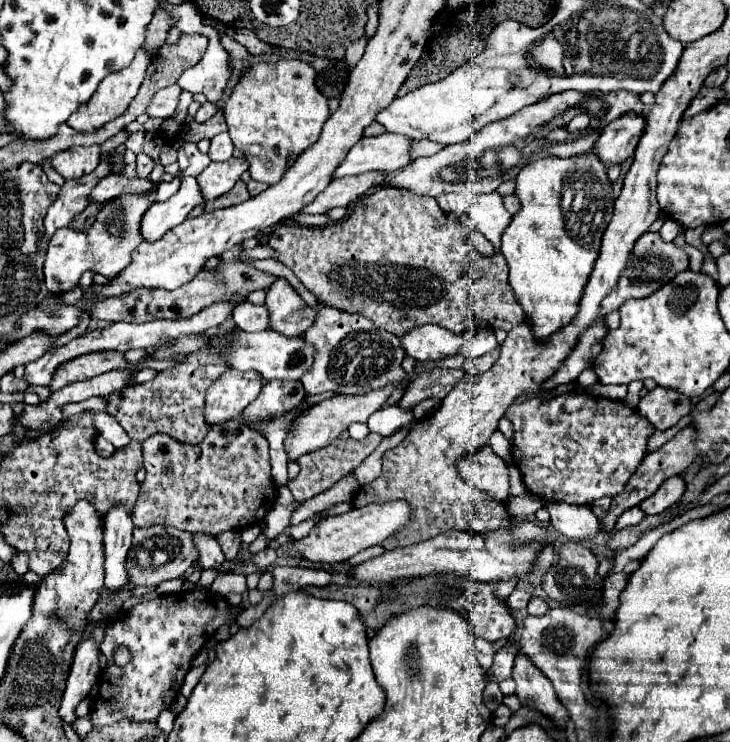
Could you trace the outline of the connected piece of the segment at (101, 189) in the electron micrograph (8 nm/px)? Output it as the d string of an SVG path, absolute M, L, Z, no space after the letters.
M110 174L104 176L88 194L88 202L104 202L104 200L112 200L116 196L122 196L124 192L144 192L148 188L152 188L154 182L150 178L126 178L126 176L118 176L118 174Z

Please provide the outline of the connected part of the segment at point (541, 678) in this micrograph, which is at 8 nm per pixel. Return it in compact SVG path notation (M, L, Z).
M524 652L516 654L512 678L516 680L516 696L520 698L522 706L540 710L564 726L568 710L556 698L556 692L544 672L540 672L540 668L536 668Z

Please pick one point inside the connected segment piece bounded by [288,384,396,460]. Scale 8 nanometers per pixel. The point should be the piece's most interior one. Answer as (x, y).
(321, 427)

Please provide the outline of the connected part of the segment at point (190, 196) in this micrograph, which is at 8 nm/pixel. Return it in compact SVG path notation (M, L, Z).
M194 176L182 178L180 190L166 202L156 202L148 212L144 214L140 232L144 232L146 240L158 240L162 238L170 228L178 226L186 220L186 216L196 208L206 204L198 180Z

